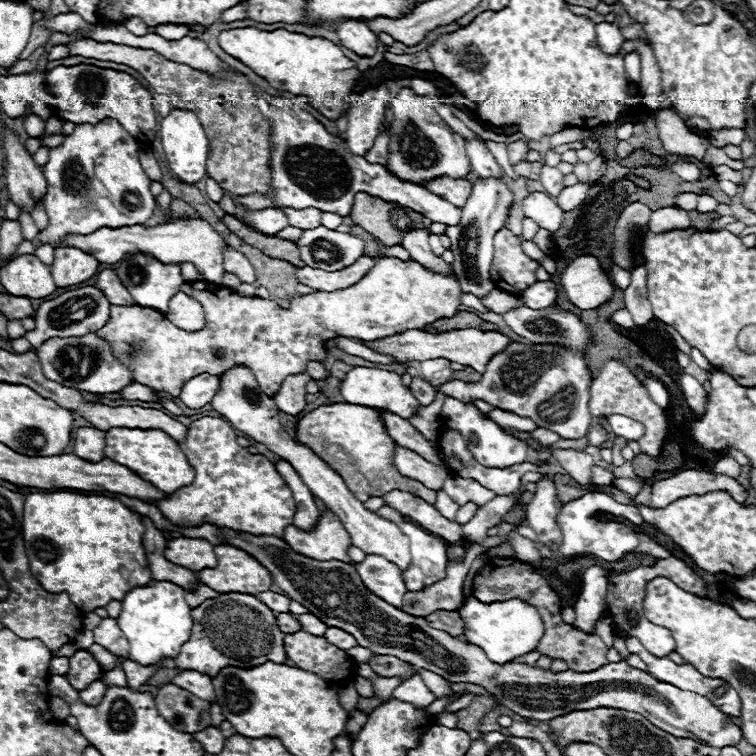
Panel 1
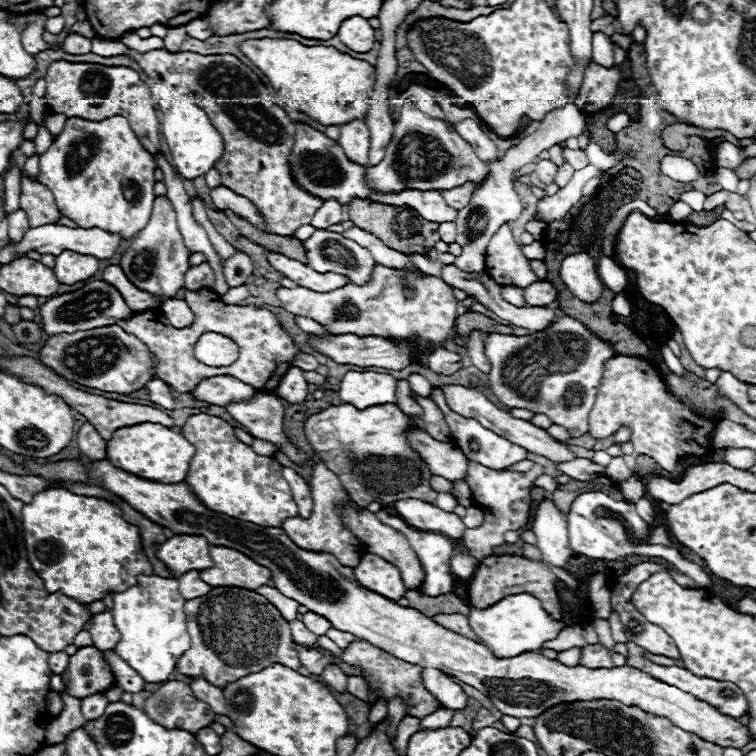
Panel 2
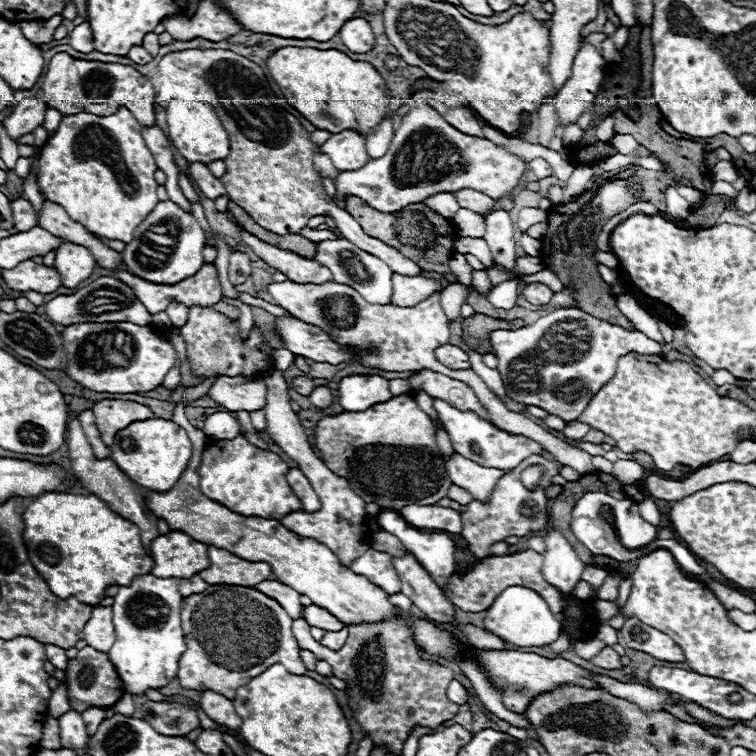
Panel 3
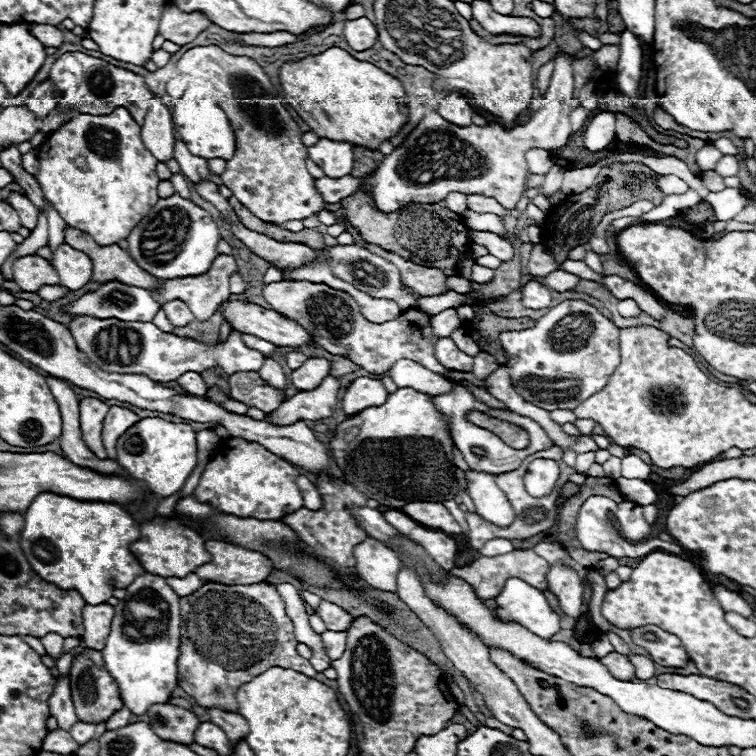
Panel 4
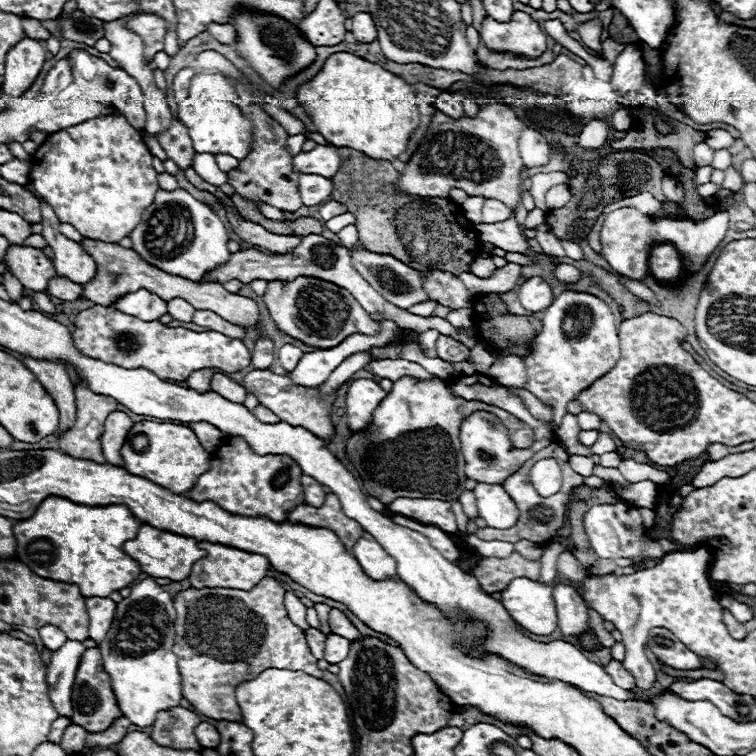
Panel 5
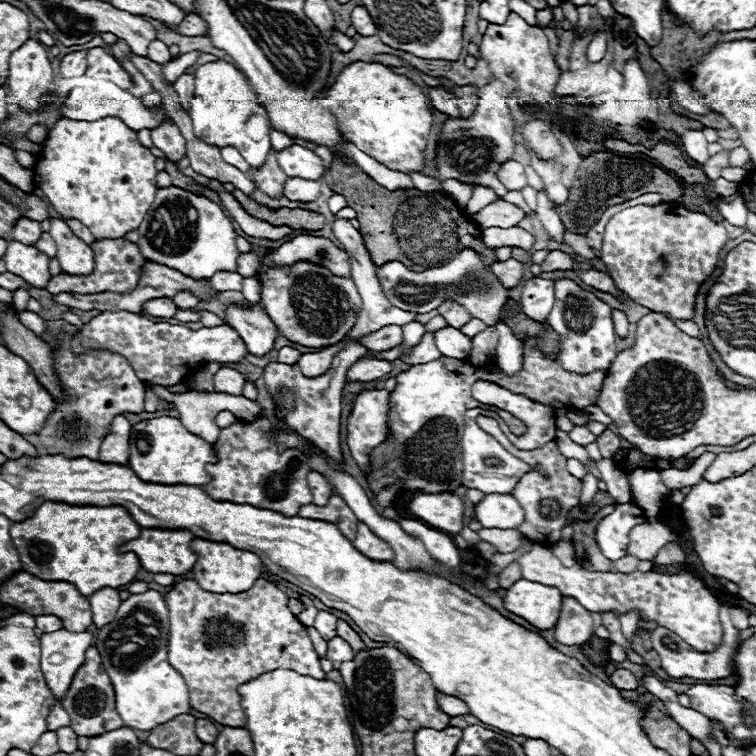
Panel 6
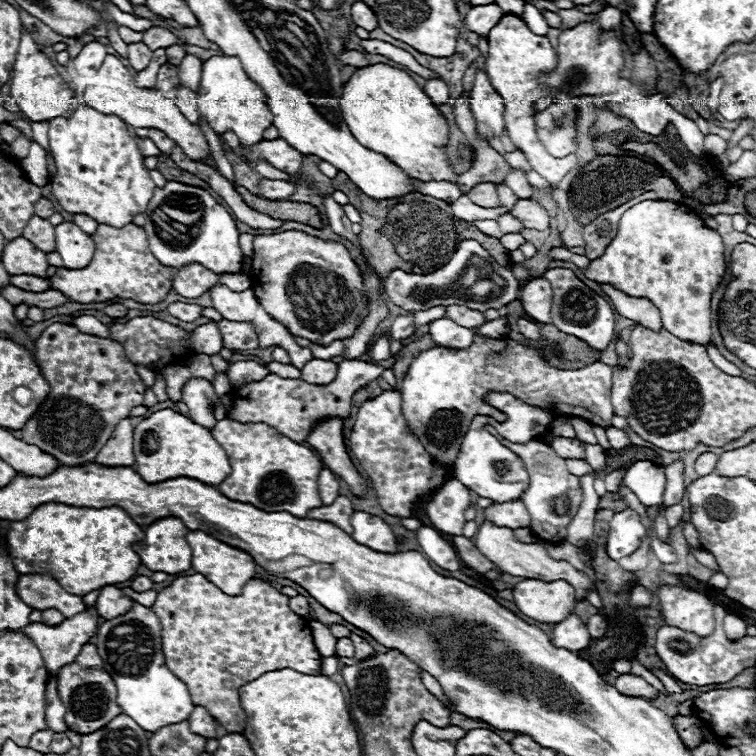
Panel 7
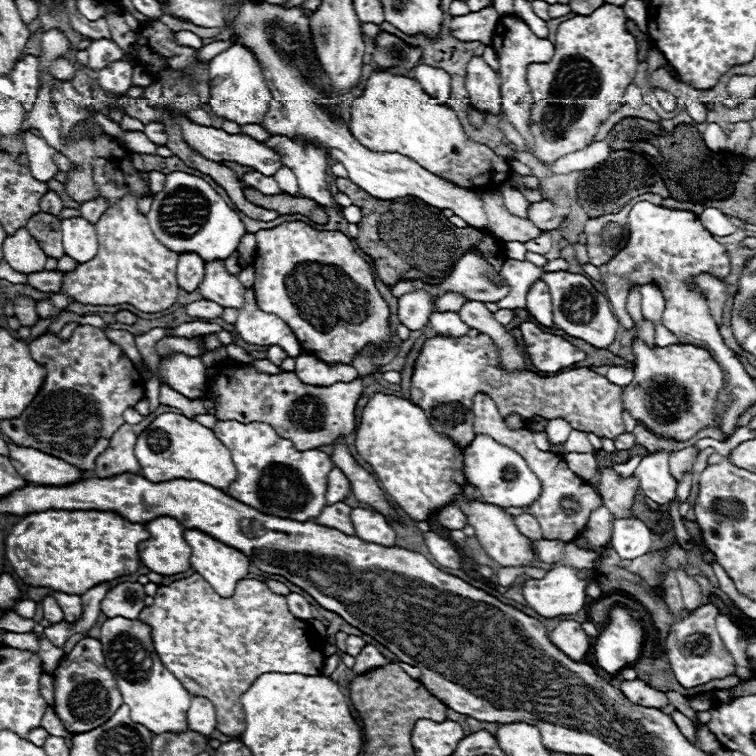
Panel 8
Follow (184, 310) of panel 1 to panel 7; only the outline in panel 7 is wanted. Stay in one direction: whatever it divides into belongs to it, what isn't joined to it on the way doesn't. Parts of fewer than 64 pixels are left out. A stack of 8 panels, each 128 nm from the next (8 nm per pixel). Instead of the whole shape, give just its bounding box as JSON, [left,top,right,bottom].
[172,264,221,298]

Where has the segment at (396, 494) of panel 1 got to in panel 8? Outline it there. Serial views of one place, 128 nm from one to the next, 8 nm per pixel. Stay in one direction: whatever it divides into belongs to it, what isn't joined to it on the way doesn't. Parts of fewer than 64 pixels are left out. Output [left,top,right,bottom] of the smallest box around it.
[438,504,466,530]

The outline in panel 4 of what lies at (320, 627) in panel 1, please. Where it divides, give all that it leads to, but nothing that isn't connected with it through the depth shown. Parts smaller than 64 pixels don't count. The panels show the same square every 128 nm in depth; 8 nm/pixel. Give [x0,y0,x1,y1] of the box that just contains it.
[314,600,352,632]

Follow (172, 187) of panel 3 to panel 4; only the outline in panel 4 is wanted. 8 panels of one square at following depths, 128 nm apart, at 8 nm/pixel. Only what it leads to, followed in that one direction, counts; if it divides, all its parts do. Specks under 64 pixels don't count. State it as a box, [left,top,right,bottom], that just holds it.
[142,98,174,162]

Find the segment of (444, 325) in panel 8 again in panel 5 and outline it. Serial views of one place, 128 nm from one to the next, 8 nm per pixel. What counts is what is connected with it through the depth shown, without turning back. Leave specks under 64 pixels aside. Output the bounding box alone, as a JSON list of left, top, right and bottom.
[436,334,470,362]

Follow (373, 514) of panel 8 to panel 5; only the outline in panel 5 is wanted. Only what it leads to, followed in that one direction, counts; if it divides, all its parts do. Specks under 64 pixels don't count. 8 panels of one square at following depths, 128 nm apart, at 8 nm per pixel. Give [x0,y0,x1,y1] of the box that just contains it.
[352,532,396,580]

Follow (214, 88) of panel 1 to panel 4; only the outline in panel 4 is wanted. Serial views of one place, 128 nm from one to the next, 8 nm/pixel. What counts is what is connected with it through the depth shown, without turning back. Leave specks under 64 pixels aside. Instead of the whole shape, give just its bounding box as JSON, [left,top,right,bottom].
[176,46,446,296]

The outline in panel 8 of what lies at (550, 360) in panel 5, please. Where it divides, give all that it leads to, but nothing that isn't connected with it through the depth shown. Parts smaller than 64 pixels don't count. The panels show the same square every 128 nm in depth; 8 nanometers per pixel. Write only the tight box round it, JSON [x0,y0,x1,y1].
[542,272,619,348]

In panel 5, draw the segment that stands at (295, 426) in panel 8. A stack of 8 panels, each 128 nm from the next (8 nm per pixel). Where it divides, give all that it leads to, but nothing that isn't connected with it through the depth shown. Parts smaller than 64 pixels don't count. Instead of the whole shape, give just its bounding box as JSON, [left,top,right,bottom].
[370,358,434,382]

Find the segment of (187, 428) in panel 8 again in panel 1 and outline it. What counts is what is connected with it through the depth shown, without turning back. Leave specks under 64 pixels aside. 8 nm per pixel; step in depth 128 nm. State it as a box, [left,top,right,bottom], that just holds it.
[104,428,194,494]

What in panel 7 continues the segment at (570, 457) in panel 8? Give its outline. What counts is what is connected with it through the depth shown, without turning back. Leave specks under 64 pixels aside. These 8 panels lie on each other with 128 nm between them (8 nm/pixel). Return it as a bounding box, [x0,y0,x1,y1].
[566,460,592,476]

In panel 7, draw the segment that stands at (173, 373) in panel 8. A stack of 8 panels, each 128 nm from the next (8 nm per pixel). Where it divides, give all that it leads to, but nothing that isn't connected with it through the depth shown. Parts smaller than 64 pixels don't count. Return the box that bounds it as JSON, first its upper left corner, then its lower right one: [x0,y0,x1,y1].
[182,378,232,430]

